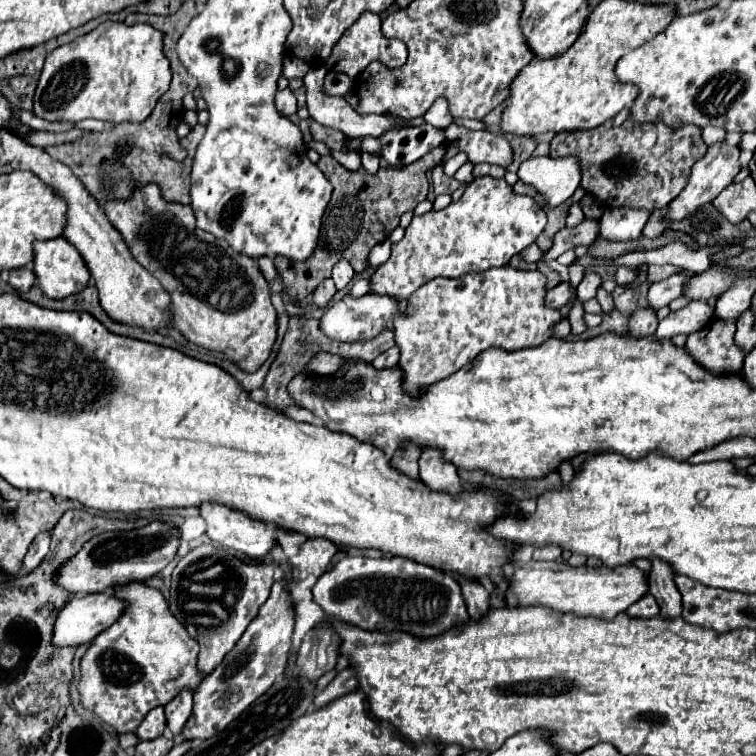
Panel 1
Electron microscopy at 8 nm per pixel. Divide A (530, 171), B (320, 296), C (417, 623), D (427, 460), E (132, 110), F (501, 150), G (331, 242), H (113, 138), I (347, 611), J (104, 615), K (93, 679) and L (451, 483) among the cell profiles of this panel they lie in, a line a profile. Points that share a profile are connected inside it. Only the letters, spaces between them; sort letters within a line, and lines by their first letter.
A
B
C I
D L
E
F
G
H
J
K

